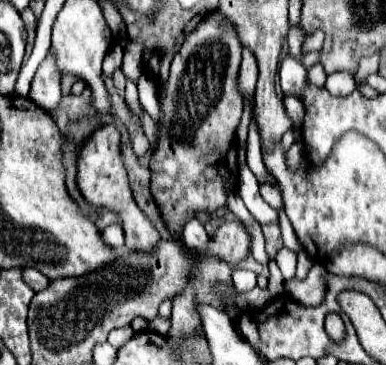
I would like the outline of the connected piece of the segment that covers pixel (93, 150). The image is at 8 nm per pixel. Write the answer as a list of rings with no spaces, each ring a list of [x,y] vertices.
[[[104,124],[98,130],[94,130],[78,154],[78,172],[76,172],[76,184],[80,194],[86,202],[92,206],[108,208],[110,212],[118,214],[120,224],[124,228],[126,236],[126,248],[128,250],[150,250],[158,244],[160,236],[146,218],[146,214],[136,206],[132,190],[128,186],[128,176],[124,170],[122,154],[120,154],[120,132],[112,124]]]

